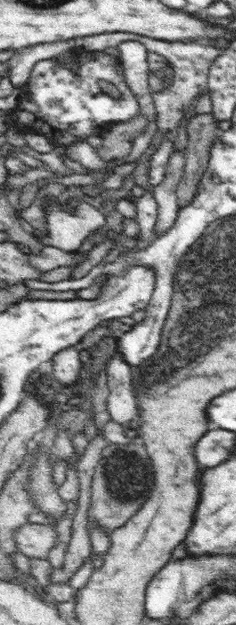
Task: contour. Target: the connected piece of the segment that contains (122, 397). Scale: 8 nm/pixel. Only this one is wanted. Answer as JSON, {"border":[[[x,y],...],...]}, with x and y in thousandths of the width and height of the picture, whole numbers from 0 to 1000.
{"border":[[[487,560],[470,576],[458,578],[453,616],[470,629],[453,637],[453,653],[470,674],[500,680],[534,680],[555,685],[551,677],[589,675],[589,651],[576,629],[564,627],[572,616],[572,598],[564,587],[538,582],[521,566]]]}

